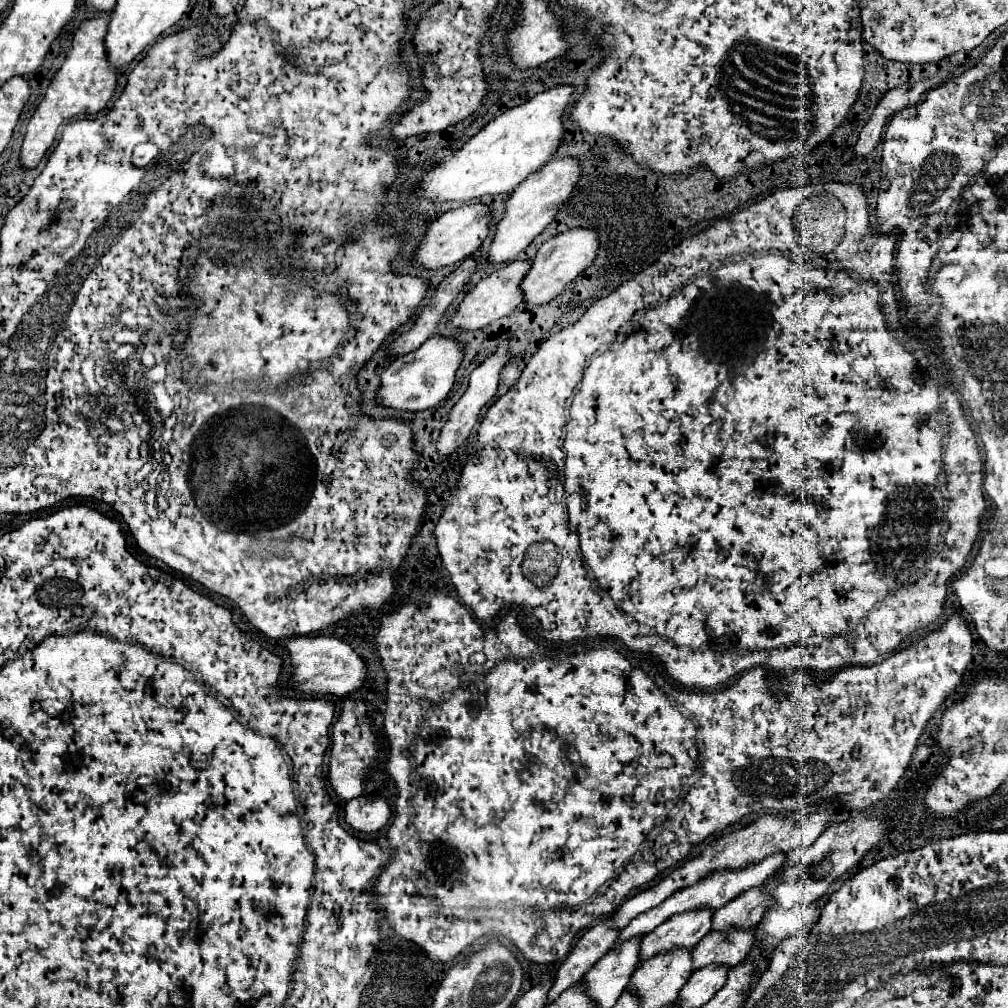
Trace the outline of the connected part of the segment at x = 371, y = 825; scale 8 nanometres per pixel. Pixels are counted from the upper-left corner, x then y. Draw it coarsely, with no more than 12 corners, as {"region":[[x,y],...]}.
{"region":[[356,797],[346,803],[346,823],[362,833],[390,819],[384,799]]}

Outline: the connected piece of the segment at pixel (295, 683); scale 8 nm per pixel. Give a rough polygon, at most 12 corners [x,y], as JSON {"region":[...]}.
{"region":[[292,637],[288,687],[346,697],[364,659],[334,637]]}

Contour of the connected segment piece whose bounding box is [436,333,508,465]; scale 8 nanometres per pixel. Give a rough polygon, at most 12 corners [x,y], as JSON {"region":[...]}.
{"region":[[508,333],[474,369],[436,439],[440,465],[470,435],[480,409],[496,395]]}

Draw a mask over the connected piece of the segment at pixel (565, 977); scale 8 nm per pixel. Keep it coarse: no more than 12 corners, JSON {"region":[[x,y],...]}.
{"region":[[588,929],[558,967],[546,1005],[576,985],[616,943],[618,929]]}

